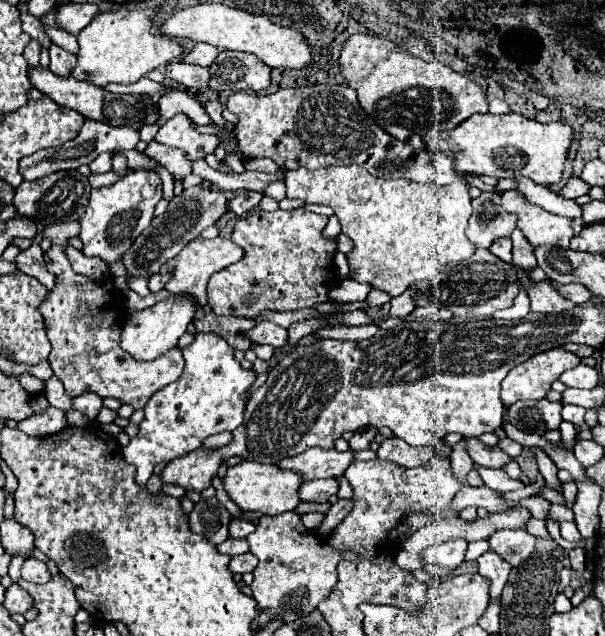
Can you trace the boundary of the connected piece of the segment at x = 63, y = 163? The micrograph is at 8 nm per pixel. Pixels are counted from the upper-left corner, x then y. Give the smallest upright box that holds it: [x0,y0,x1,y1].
[19,120,139,180]

